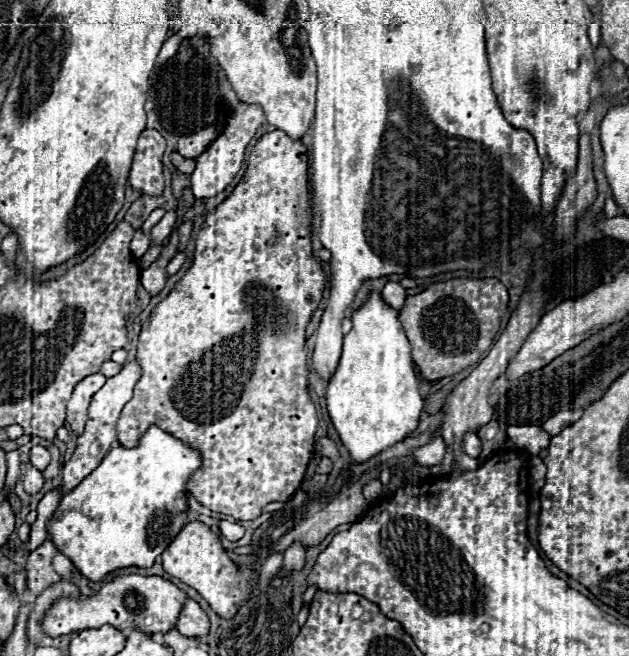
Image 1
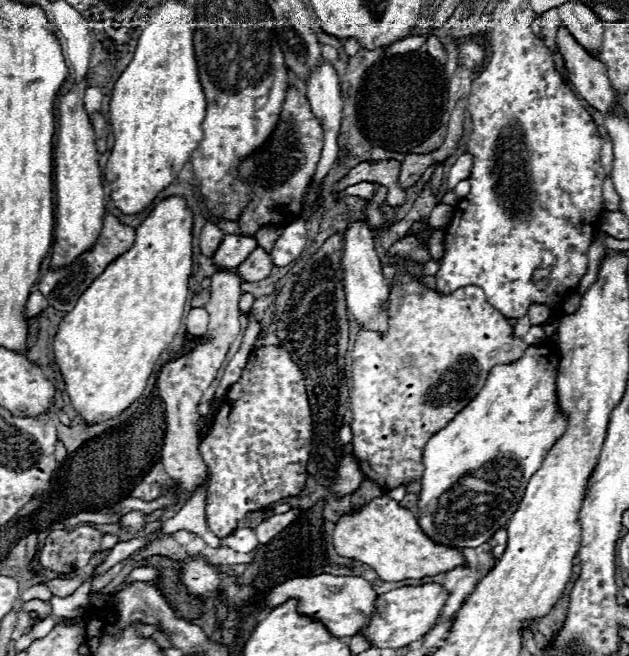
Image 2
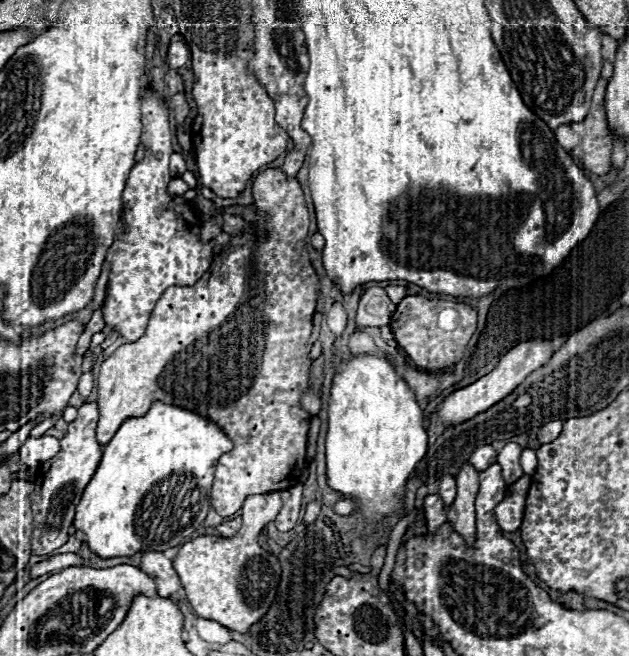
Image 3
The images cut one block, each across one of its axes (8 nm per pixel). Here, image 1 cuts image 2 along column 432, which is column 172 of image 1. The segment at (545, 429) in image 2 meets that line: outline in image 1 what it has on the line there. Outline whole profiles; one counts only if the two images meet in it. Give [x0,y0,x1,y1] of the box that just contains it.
[48,426,202,580]

